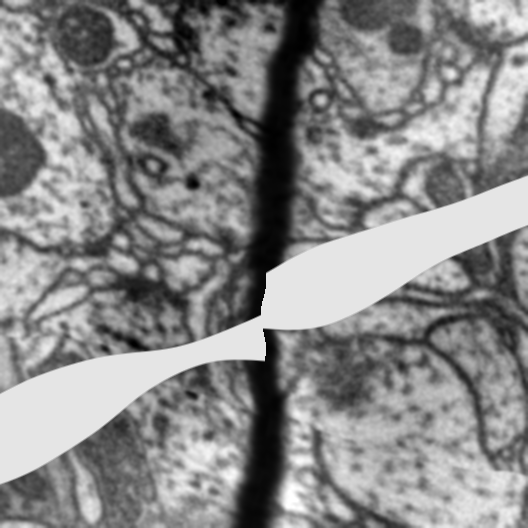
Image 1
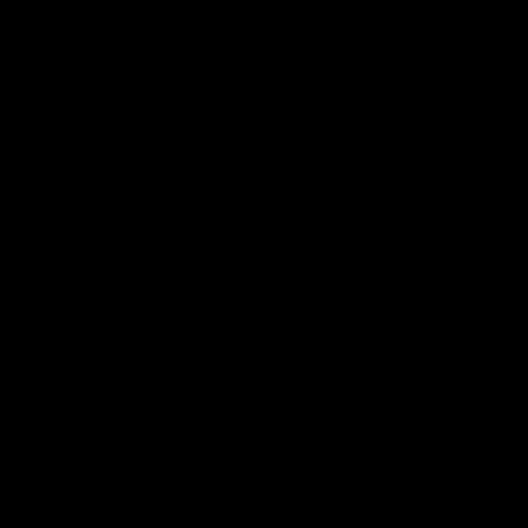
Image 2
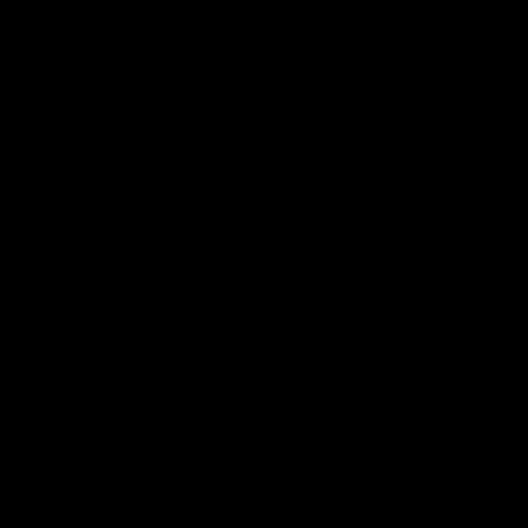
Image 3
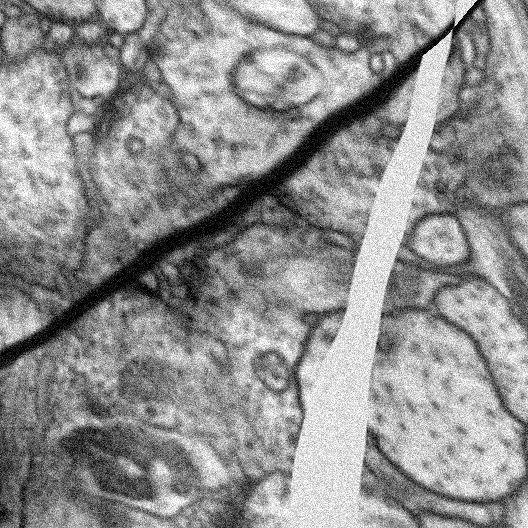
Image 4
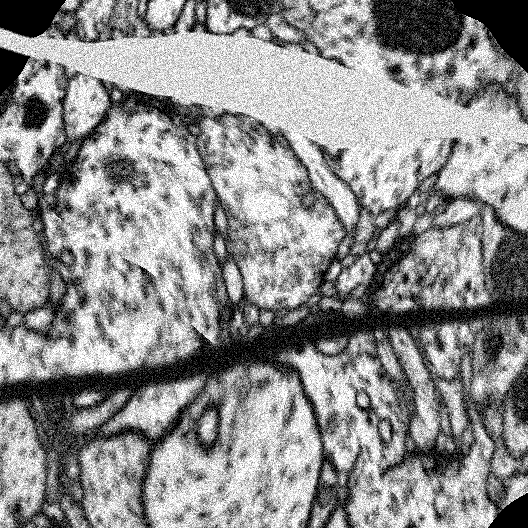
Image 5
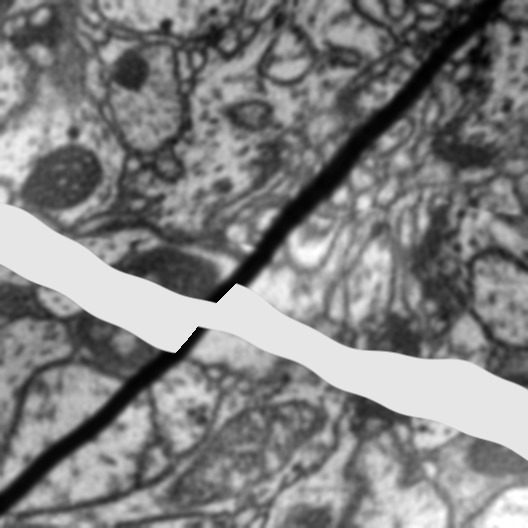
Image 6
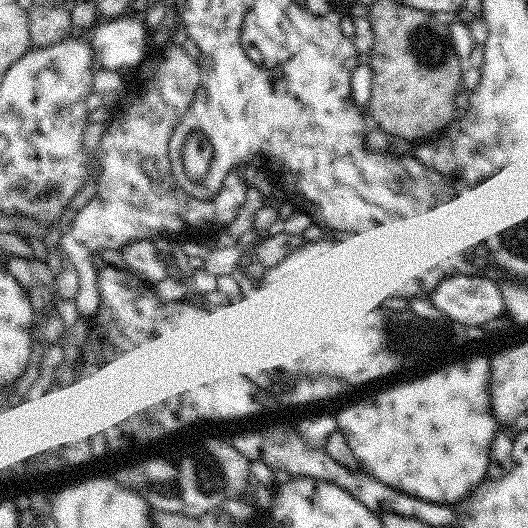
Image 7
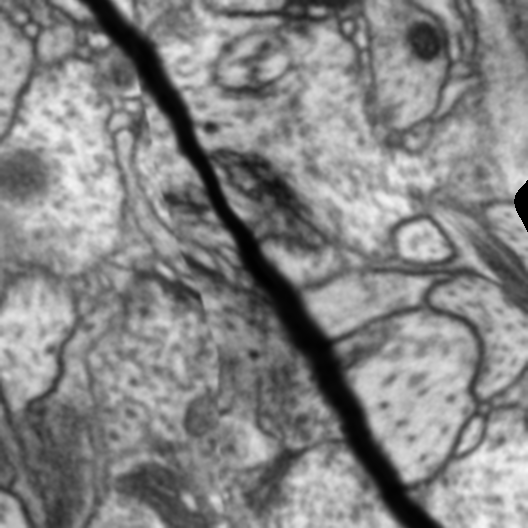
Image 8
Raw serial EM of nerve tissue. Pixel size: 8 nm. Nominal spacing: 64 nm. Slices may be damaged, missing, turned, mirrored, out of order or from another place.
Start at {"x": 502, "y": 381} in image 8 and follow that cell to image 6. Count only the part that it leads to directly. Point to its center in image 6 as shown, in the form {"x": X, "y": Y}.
{"x": 25, "y": 343}

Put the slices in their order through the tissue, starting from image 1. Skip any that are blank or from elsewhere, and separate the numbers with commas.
1, 5, 8, 4, 7, 6

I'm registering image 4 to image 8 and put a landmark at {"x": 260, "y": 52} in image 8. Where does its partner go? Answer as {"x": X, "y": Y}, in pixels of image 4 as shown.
{"x": 288, "y": 72}

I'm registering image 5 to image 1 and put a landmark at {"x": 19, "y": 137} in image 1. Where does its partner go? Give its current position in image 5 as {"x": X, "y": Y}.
{"x": 386, "y": 18}

